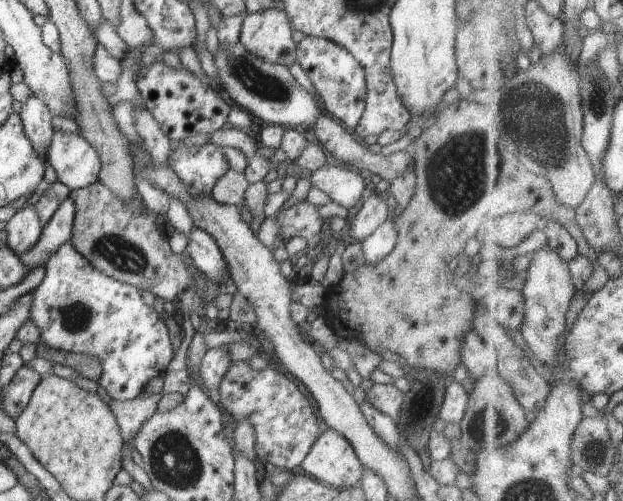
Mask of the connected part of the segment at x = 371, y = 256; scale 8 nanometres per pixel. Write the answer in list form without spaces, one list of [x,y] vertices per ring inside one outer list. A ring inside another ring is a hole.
[[[385,221],[372,235],[360,243],[367,264],[376,265],[393,249],[398,241],[398,229],[393,221]]]

